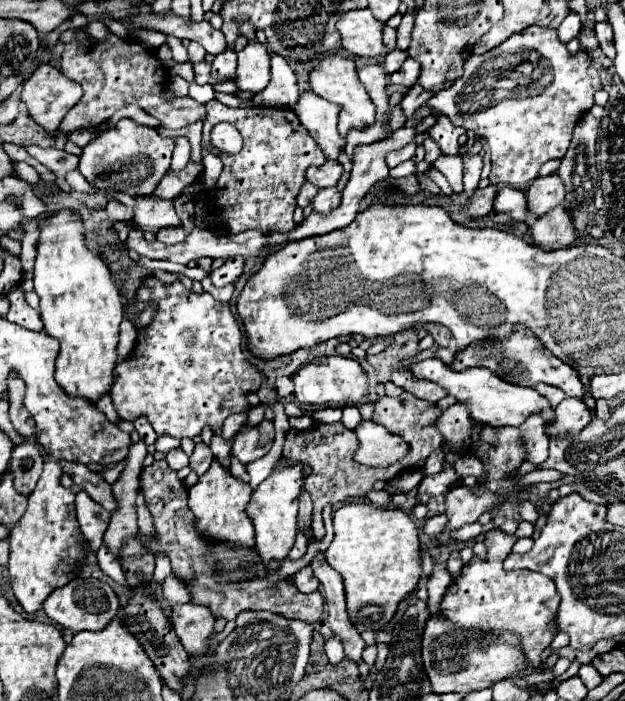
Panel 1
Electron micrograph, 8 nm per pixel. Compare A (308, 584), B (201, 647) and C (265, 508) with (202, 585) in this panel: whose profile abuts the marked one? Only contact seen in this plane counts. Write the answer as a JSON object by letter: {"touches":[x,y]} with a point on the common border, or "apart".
{"A":{"touches":[303,592]},"B":{"touches":[206,606]},"C":{"touches":[263,562]}}

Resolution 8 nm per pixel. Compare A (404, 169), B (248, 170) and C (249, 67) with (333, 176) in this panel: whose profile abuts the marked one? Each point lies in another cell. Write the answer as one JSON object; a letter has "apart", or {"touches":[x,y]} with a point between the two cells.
{"A":"apart","B":{"touches":[311,166]},"C":"apart"}

